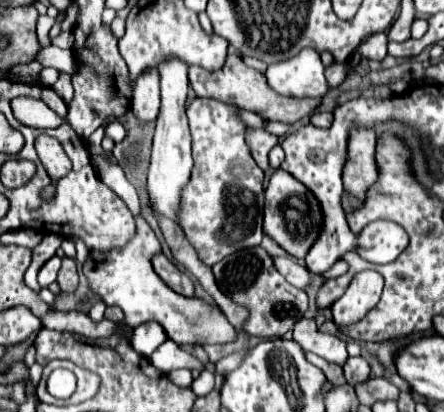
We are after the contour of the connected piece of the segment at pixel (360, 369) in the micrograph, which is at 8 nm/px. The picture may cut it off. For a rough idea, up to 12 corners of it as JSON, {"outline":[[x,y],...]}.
{"outline":[[363,356],[347,358],[343,366],[349,384],[369,378],[369,364]]}

